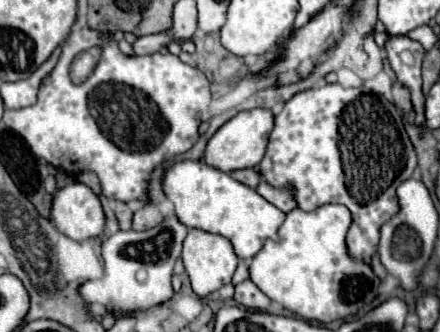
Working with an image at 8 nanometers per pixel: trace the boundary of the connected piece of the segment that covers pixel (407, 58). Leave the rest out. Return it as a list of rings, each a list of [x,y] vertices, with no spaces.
[[[392,36],[386,42],[386,52],[396,78],[410,88],[412,104],[416,110],[416,124],[424,124],[424,96],[422,96],[422,78],[420,68],[424,60],[424,46],[408,36]]]

